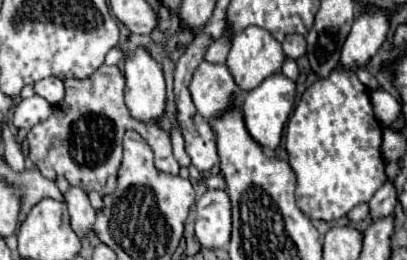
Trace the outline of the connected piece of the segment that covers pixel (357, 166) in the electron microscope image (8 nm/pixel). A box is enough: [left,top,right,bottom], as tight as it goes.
[285,69,387,221]

